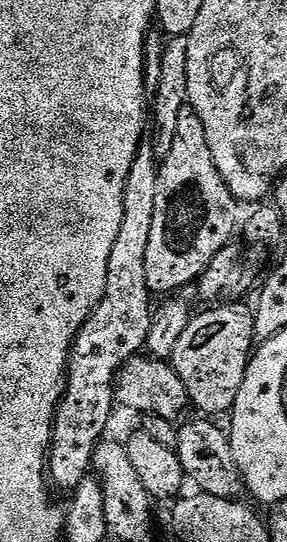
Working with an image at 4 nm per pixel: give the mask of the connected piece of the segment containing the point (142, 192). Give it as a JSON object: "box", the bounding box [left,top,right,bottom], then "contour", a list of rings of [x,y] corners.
{"box":[47,144,159,491],"contour":[[[141,144],[130,167],[130,175],[126,175],[122,227],[118,227],[118,239],[114,239],[114,247],[110,247],[110,263],[106,263],[106,291],[76,336],[68,358],[68,384],[56,409],[52,446],[48,449],[47,476],[57,490],[75,491],[82,479],[89,476],[92,452],[107,434],[104,432],[112,421],[112,409],[116,405],[116,375],[131,357],[141,356],[148,343],[154,294],[146,283],[146,247],[150,243],[150,230],[154,228],[154,198],[159,174],[158,158],[151,144]]]}

